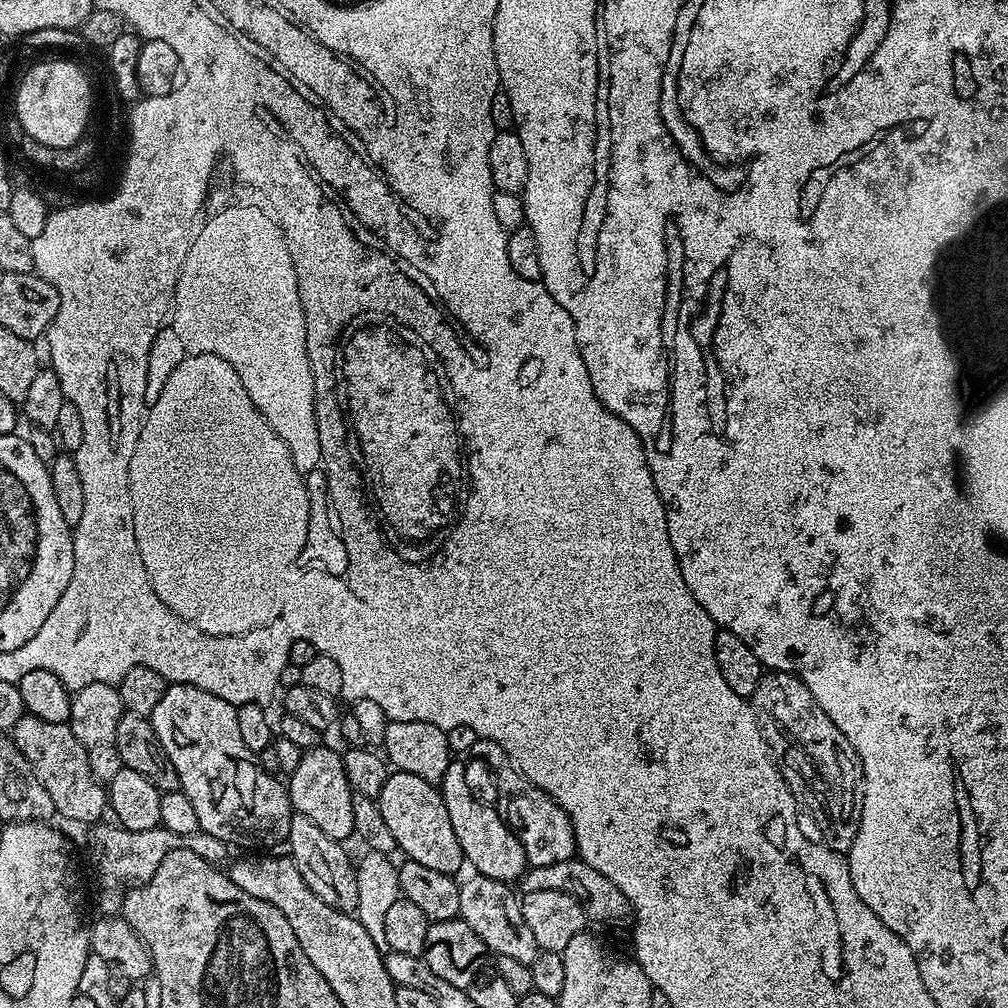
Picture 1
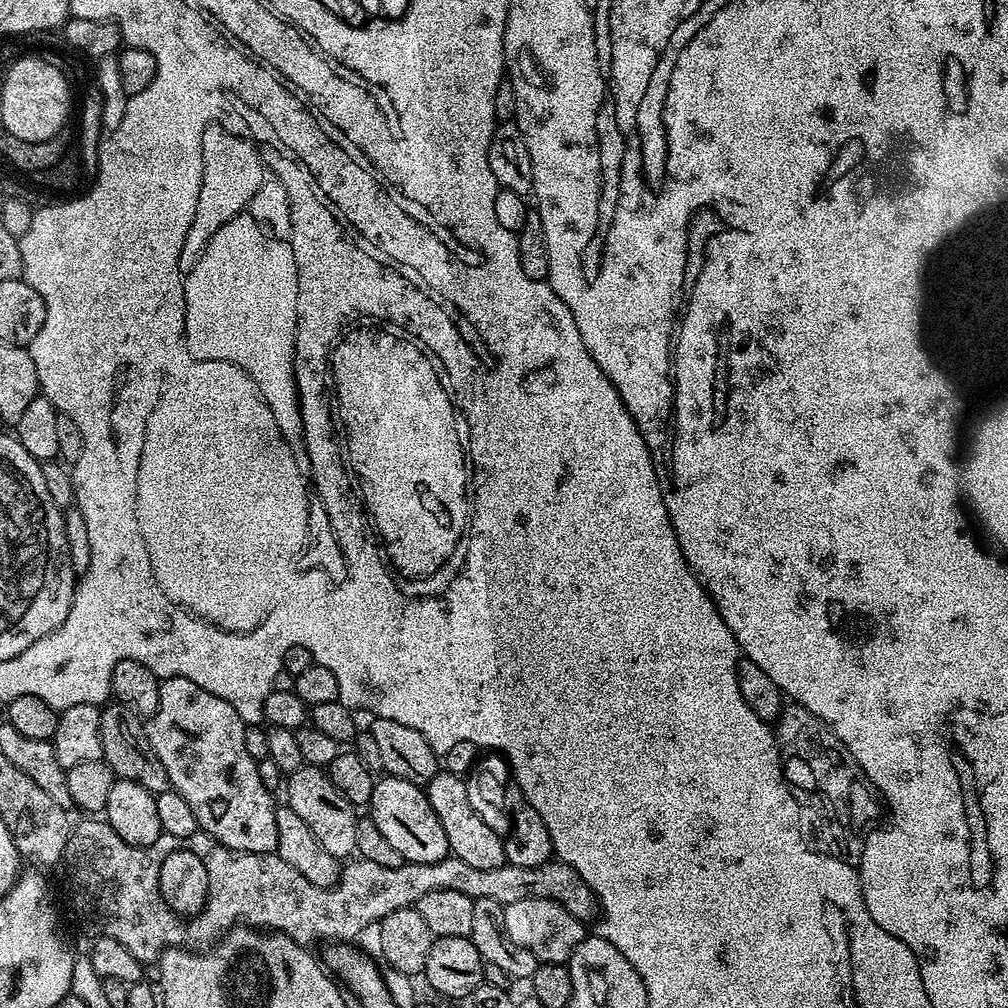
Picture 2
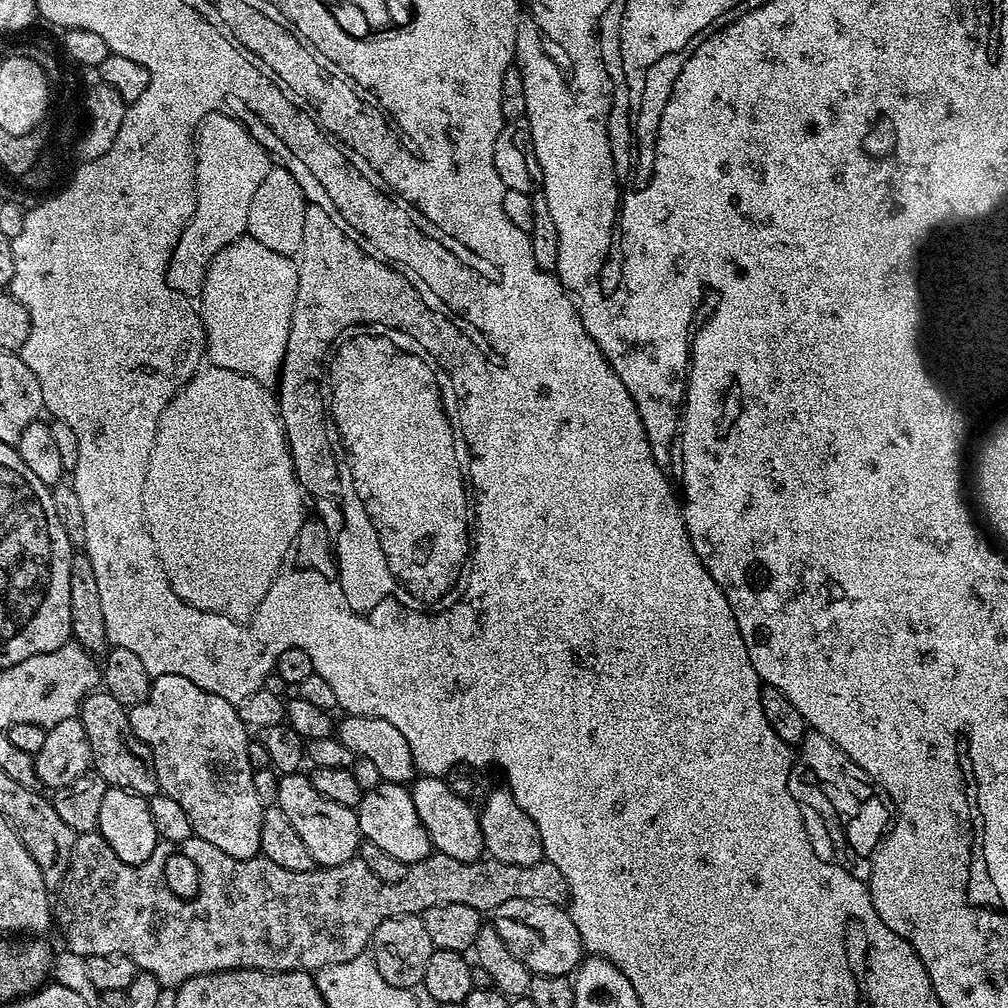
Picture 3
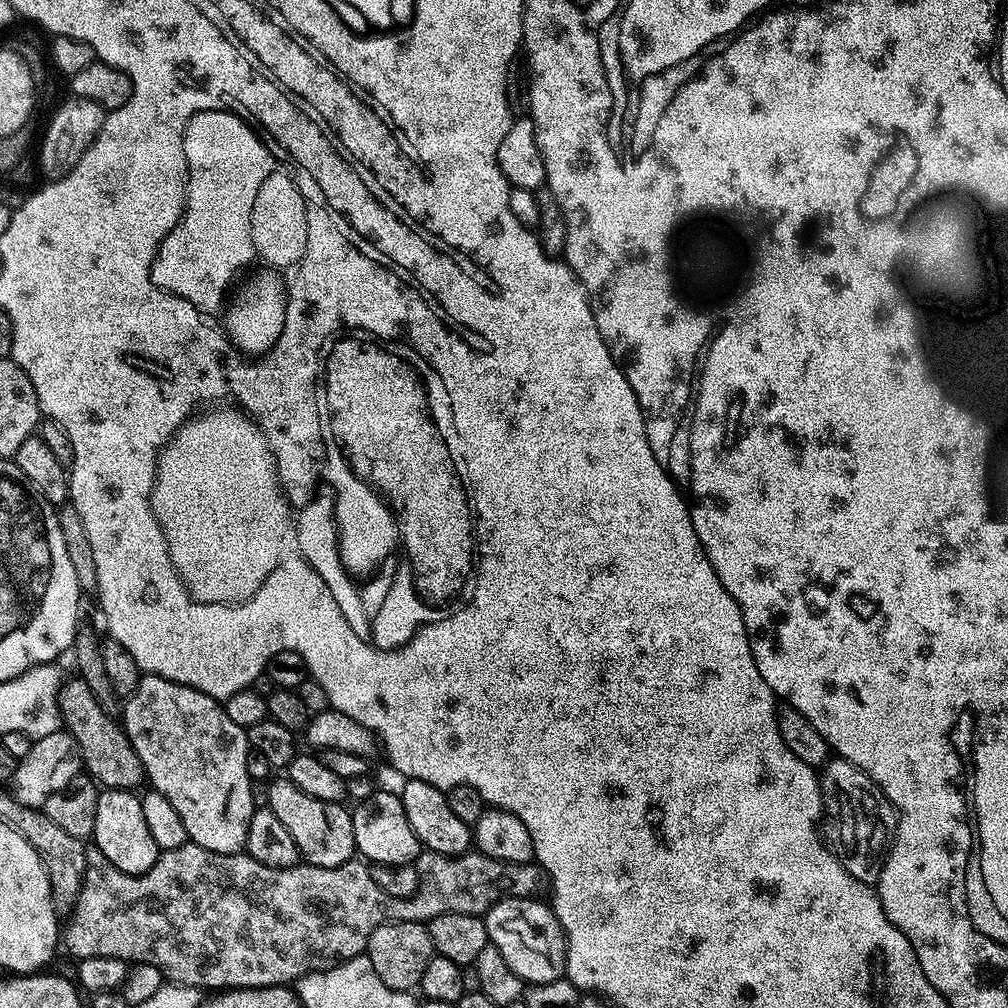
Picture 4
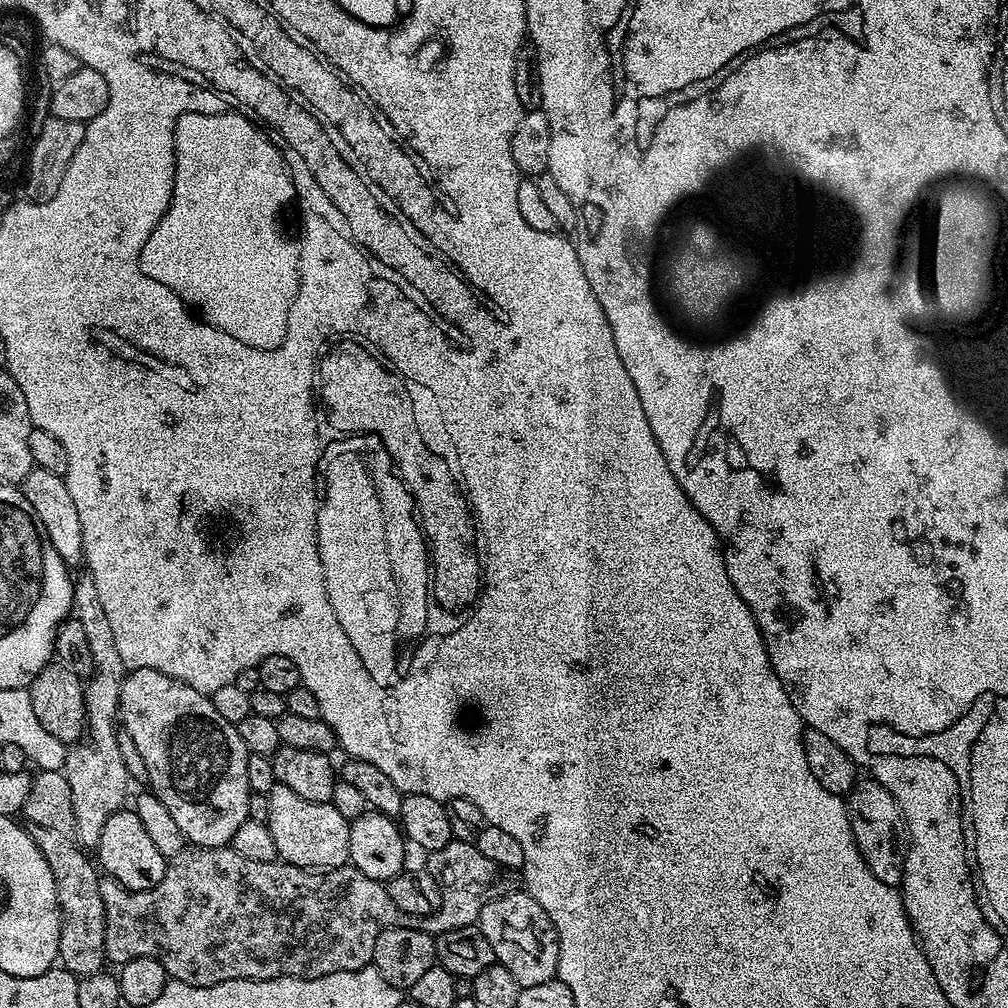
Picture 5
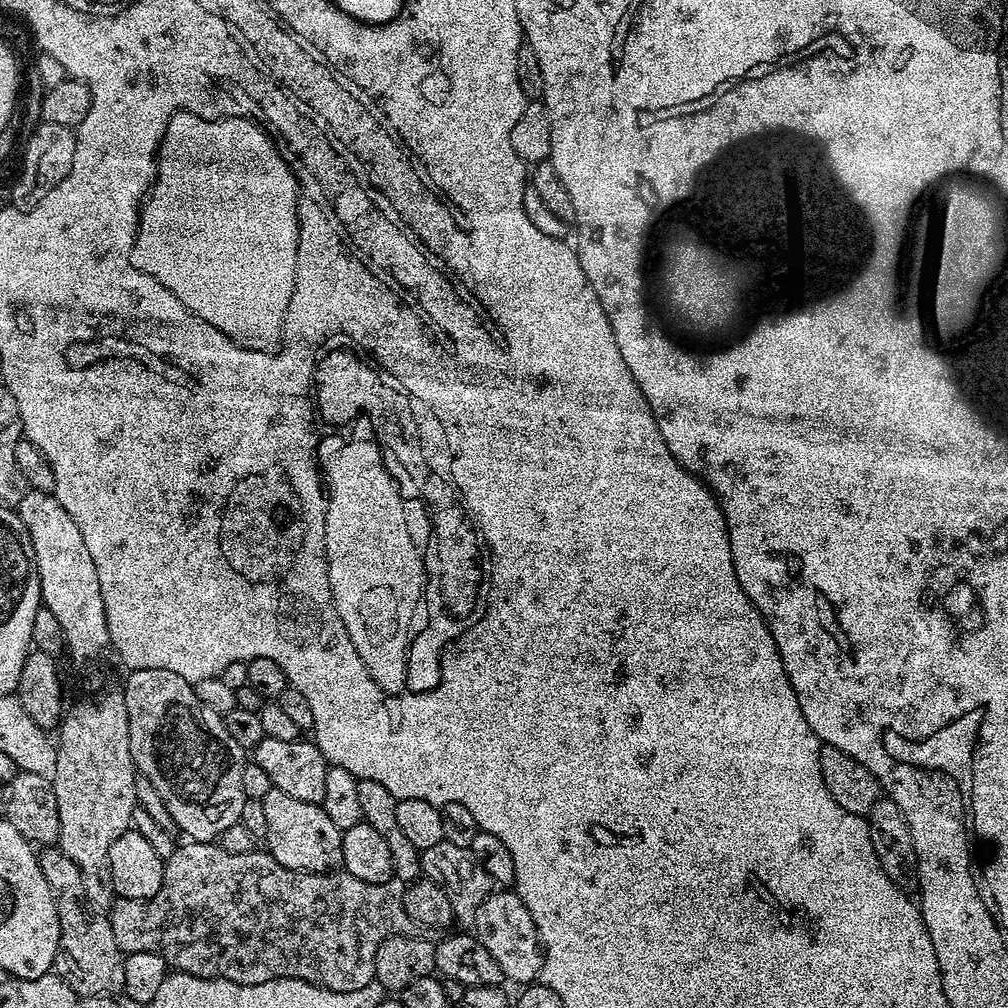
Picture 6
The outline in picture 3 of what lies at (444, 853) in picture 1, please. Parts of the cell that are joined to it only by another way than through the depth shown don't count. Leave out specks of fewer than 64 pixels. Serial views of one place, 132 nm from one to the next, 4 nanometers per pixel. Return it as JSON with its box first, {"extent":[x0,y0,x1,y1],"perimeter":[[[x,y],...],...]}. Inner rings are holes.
{"extent":[355,782,434,866],"perimeter":[[[382,782],[374,786],[374,790],[364,793],[355,814],[360,823],[361,837],[367,843],[386,850],[386,854],[410,866],[432,855],[434,849],[430,834],[426,834],[426,826],[422,826],[422,818],[418,818],[418,810],[414,810],[414,798],[405,785]]]}

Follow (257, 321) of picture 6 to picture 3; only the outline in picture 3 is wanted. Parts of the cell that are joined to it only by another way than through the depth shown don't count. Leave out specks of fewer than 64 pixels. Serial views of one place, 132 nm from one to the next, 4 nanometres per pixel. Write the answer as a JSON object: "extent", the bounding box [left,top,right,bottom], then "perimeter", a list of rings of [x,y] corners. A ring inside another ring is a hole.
{"extent":[167,112,273,298],"perimeter":[[[223,112],[204,117],[194,137],[192,216],[184,225],[178,246],[171,252],[167,274],[170,287],[189,298],[199,297],[212,259],[247,233],[250,202],[273,167],[273,157],[236,117]]]}

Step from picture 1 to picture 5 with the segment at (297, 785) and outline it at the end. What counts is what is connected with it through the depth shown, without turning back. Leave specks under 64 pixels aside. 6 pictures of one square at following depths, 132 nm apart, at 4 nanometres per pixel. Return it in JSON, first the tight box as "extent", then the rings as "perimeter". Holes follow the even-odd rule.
{"extent":[266,783,352,870],"perimeter":[[[278,783],[266,795],[270,802],[267,825],[274,837],[276,855],[283,863],[313,870],[342,868],[349,863],[352,825],[338,814],[338,810],[334,810],[332,804],[306,802],[306,798],[294,794],[290,786]]]}

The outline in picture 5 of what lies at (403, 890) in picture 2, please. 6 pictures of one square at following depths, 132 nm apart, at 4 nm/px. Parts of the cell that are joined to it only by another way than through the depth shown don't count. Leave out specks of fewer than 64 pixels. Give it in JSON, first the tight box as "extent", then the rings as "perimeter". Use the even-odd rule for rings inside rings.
{"extent":[100,839,518,988],"perimeter":[[[452,839],[446,846],[442,846],[442,850],[434,850],[427,853],[426,859],[428,859],[426,871],[438,882],[440,893],[442,894],[442,902],[440,903],[439,910],[434,915],[417,918],[406,914],[406,910],[398,910],[398,906],[394,906],[394,902],[390,902],[390,894],[387,887],[381,881],[374,878],[366,878],[366,874],[362,874],[362,870],[351,866],[330,868],[327,870],[313,870],[310,868],[299,868],[293,864],[283,862],[254,862],[250,858],[242,858],[242,854],[235,852],[231,846],[222,848],[197,848],[195,846],[188,846],[185,847],[183,852],[179,852],[177,856],[173,856],[168,860],[168,869],[164,871],[162,882],[158,882],[158,886],[154,886],[150,890],[130,892],[116,880],[111,878],[101,879],[100,893],[102,894],[102,906],[104,907],[104,918],[106,920],[104,954],[111,963],[113,960],[113,965],[116,966],[130,962],[134,958],[142,958],[143,956],[154,958],[158,962],[162,962],[162,966],[166,969],[172,980],[181,980],[184,984],[198,986],[199,988],[214,986],[222,982],[230,982],[231,980],[273,980],[274,978],[282,978],[283,976],[313,980],[319,976],[329,976],[335,972],[357,972],[359,968],[369,967],[372,964],[374,942],[378,938],[380,931],[384,928],[413,928],[414,930],[429,932],[435,938],[441,932],[449,932],[455,928],[465,928],[468,924],[476,924],[480,919],[482,906],[486,906],[498,898],[507,896],[518,884],[518,876],[513,869],[498,866],[498,862],[490,862],[490,858],[486,858],[486,854],[479,852],[475,844],[467,844],[461,840]]]}

